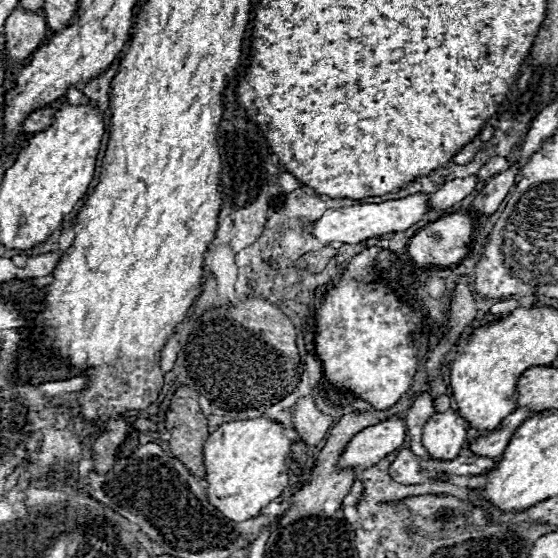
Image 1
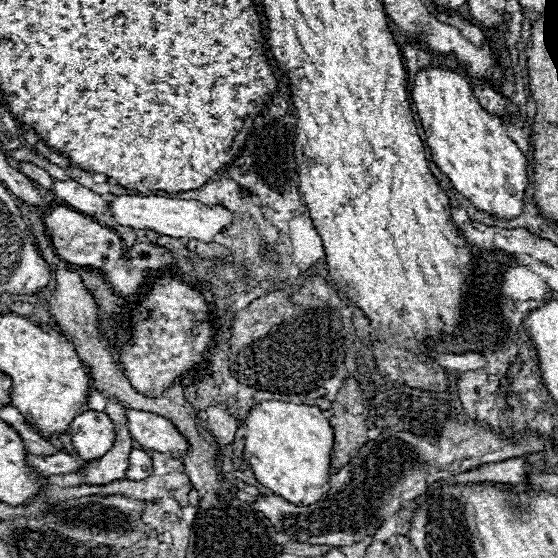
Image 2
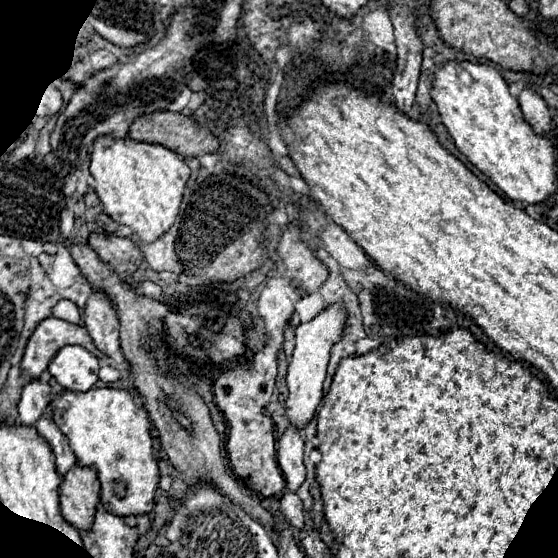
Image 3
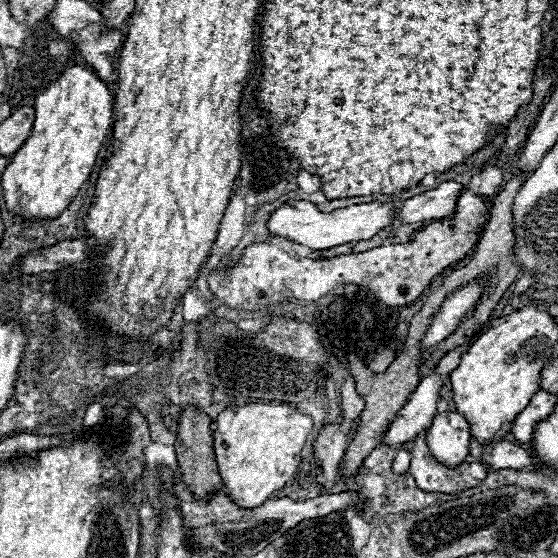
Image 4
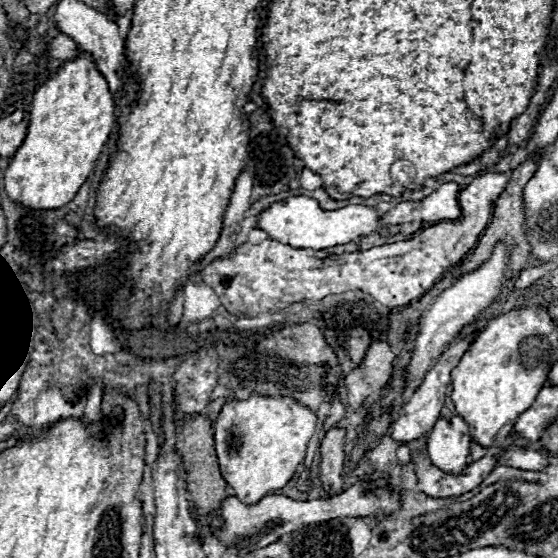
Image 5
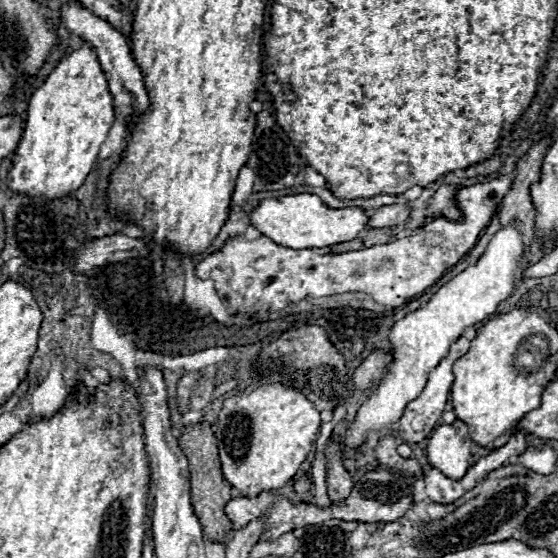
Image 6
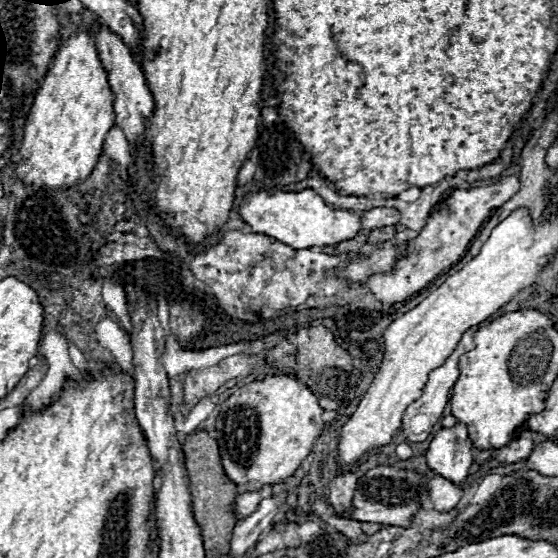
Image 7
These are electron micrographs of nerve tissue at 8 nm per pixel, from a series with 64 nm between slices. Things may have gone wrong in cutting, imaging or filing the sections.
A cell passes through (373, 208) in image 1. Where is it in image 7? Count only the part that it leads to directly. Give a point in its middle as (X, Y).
(301, 220)

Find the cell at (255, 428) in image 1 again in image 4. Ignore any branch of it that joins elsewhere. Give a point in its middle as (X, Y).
(258, 448)

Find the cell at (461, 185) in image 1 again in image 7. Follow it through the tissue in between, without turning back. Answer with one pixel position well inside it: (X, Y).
(378, 217)

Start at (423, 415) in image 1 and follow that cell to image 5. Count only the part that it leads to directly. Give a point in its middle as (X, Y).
(436, 483)

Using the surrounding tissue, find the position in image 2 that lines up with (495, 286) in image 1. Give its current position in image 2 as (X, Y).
(35, 289)

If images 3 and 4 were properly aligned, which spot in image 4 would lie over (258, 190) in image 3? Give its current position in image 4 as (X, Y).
(210, 345)

